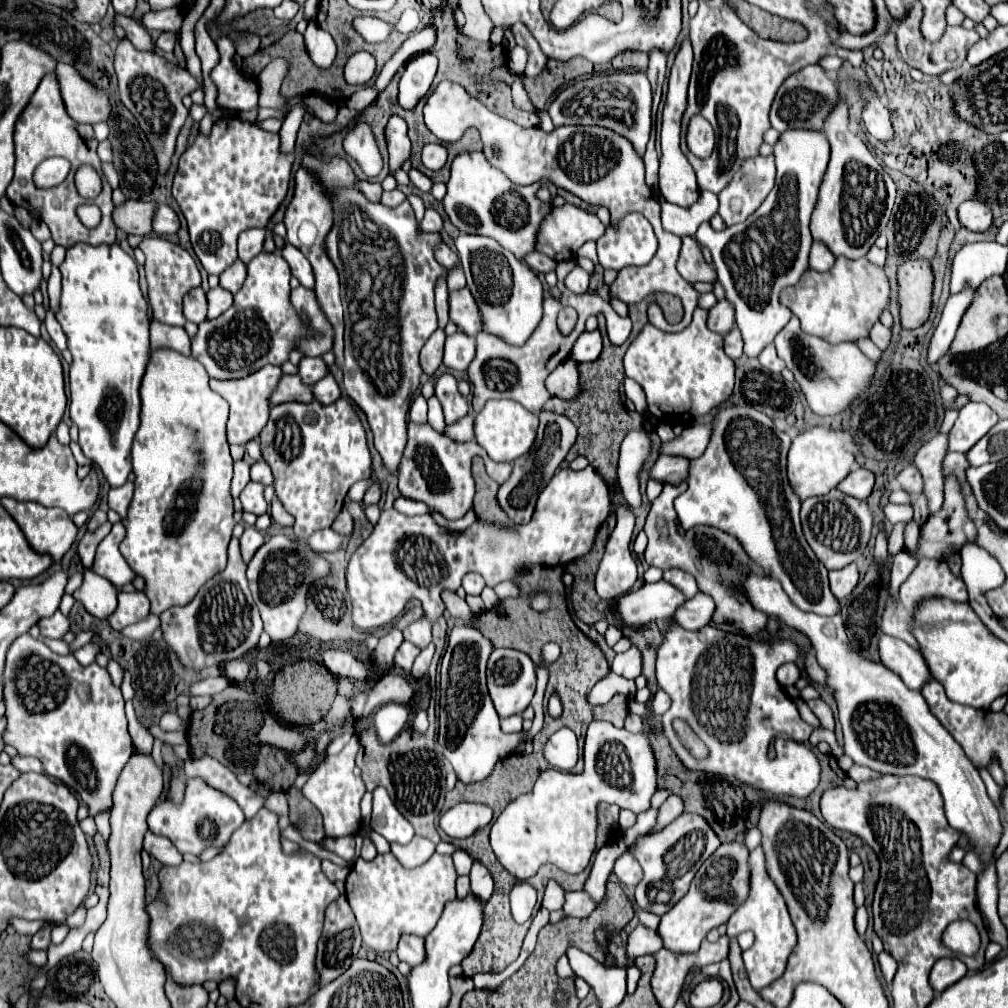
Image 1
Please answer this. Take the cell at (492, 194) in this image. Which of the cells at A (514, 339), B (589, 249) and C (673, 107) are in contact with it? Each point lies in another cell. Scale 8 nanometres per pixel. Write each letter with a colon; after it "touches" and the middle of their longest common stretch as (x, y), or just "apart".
A: touches (496, 241)
B: apart
C: apart

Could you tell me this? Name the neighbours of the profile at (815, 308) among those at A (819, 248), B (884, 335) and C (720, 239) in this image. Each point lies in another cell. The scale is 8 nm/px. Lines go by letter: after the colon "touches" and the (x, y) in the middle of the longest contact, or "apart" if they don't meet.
A: touches (823, 271)
B: touches (871, 326)
C: touches (784, 288)

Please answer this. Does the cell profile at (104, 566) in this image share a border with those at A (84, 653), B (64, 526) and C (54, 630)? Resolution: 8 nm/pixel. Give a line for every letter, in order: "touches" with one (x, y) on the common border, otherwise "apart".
A: apart
B: apart
C: apart

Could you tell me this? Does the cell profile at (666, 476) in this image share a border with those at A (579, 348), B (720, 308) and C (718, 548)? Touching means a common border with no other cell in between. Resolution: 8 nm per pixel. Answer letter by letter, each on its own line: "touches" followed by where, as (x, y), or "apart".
A: apart
B: apart
C: touches (673, 483)

